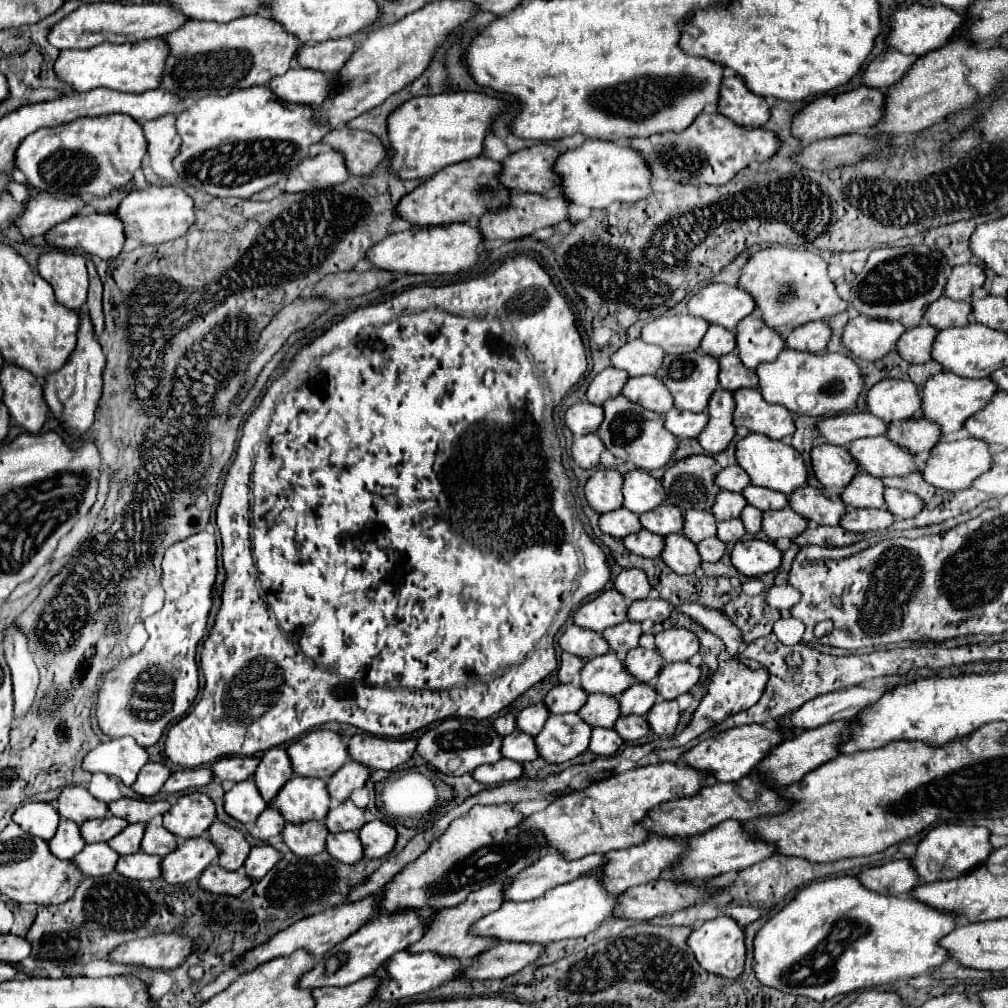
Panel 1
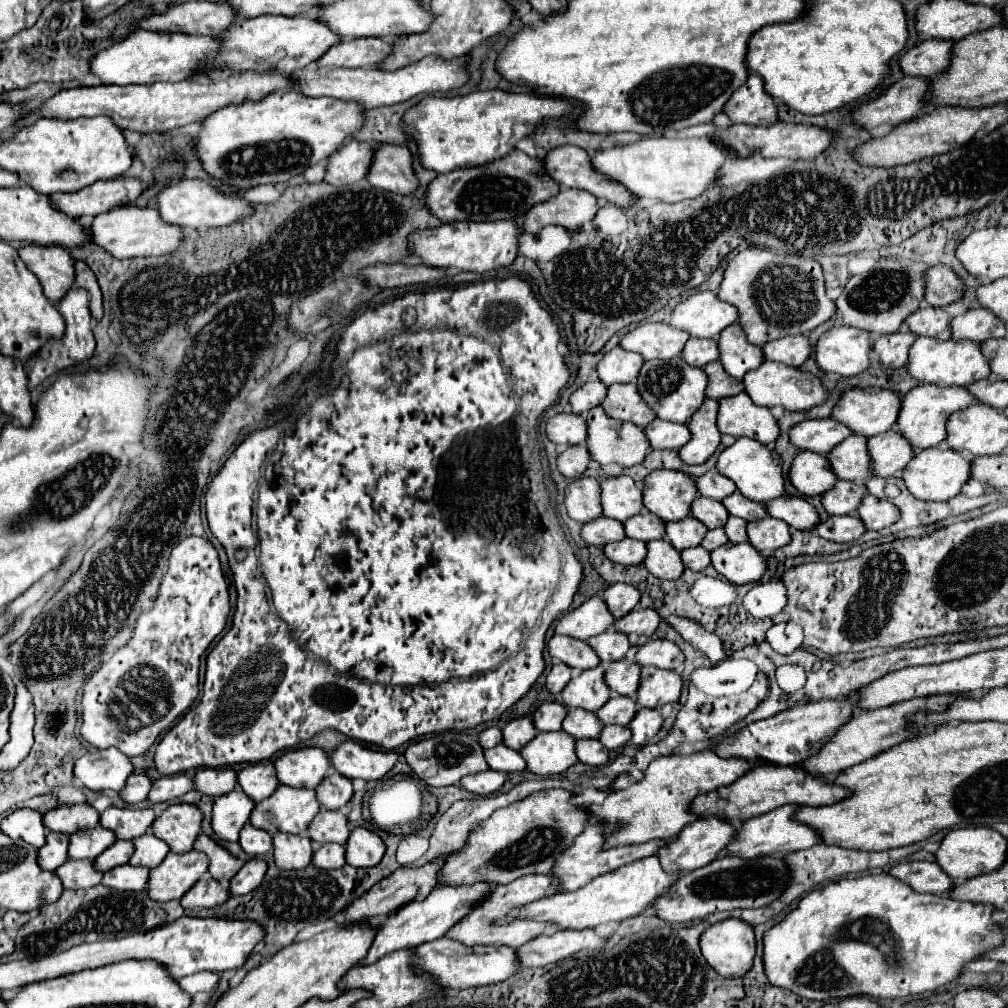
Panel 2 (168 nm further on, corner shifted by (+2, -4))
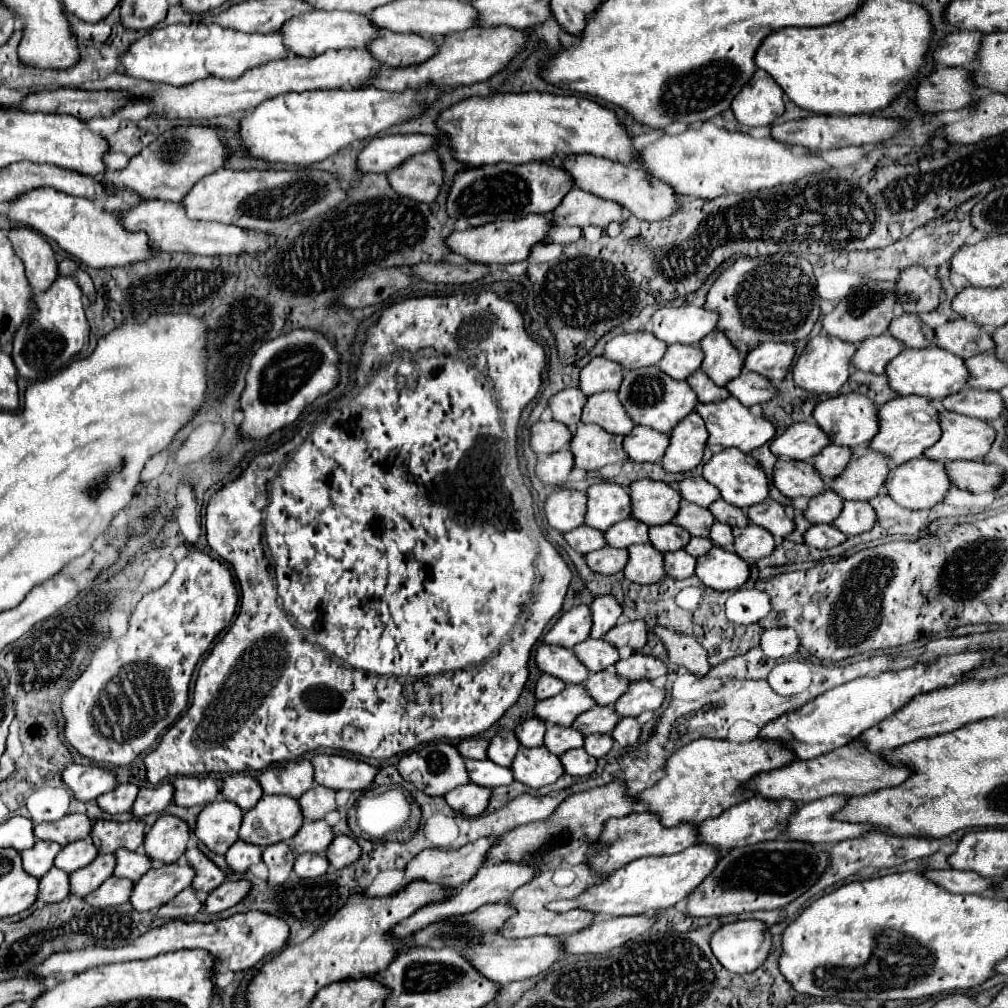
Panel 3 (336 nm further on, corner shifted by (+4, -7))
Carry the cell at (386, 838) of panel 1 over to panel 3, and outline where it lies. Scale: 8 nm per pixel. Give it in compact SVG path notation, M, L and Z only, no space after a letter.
M337 835L327 849L327 859L329 859L331 867L343 869L343 867L349 867L351 863L355 863L357 859L361 859L361 853L363 853L361 845L353 837Z

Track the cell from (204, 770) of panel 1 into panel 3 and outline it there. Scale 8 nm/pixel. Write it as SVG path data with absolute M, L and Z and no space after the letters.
M159 783L155 787L143 787L135 799L133 813L137 819L149 813L163 813L163 809L173 801L175 787L171 783Z

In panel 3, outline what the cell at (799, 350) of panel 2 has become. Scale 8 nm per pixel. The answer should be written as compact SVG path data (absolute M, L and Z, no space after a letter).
M761 343L745 357L745 369L761 373L779 383L785 379L795 357L793 343Z

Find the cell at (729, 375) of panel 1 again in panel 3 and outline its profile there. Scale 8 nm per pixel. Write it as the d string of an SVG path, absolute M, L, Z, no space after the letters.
M701 369L695 371L687 381L689 381L689 385L693 387L693 391L697 393L697 399L699 399L701 403L723 401L723 399L729 395L729 391L725 391L725 387L717 387L717 385L709 379L709 375L705 375Z

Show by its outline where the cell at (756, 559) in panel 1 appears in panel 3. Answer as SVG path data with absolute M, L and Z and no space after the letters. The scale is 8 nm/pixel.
M713 547L709 553L697 557L695 575L703 581L703 585L717 591L735 591L747 583L751 571L749 563L733 551Z

